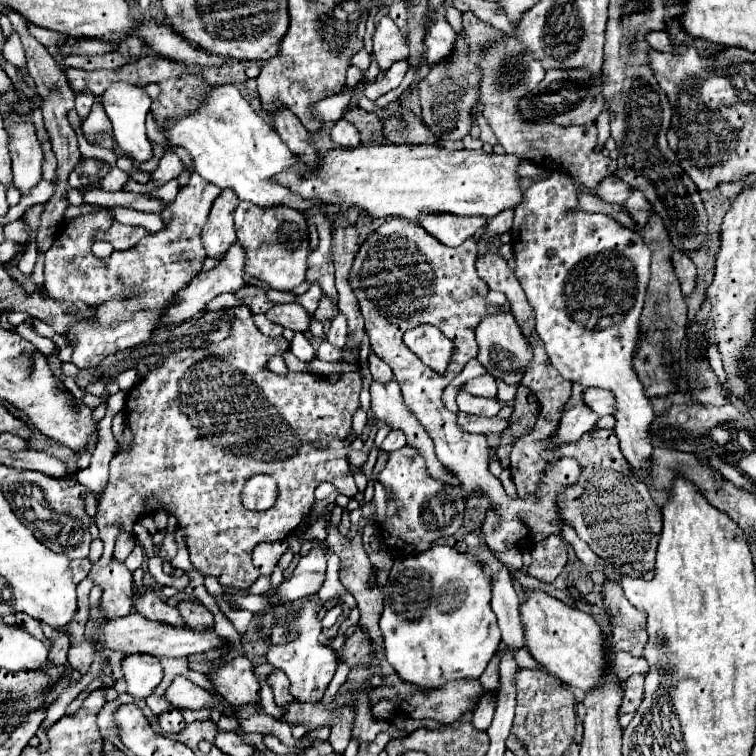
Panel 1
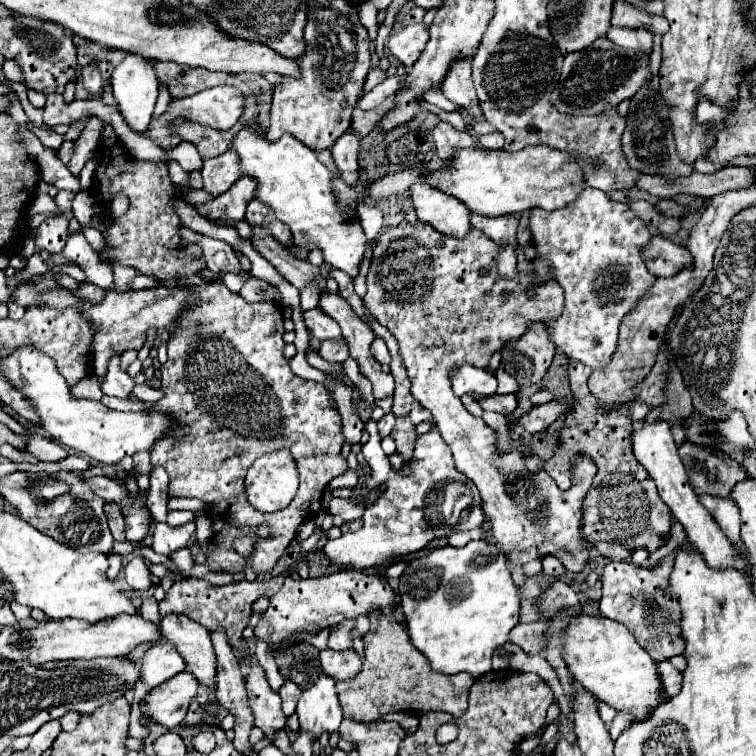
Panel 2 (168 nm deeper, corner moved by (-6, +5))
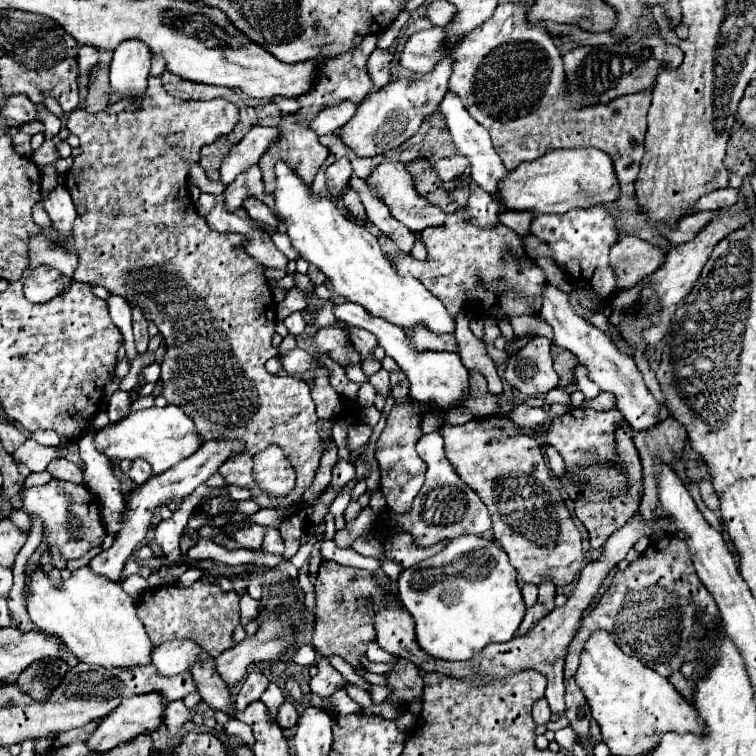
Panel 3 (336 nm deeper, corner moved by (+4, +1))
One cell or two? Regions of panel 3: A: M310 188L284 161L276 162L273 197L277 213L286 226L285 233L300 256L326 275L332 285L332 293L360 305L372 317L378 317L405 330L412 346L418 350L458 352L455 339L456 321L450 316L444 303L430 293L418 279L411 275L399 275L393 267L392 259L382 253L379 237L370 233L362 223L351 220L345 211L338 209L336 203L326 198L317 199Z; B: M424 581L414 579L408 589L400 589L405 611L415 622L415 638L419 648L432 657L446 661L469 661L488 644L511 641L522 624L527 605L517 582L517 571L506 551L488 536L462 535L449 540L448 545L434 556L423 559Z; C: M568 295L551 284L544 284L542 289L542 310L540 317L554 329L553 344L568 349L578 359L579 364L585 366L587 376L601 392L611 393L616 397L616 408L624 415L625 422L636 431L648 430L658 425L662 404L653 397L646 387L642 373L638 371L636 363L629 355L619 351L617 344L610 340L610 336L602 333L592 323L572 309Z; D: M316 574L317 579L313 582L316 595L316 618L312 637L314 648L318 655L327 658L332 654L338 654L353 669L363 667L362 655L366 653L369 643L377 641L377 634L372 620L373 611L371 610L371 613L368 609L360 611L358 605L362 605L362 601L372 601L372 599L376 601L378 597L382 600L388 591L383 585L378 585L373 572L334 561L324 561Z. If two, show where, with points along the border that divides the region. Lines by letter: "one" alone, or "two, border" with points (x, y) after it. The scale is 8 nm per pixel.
A: two, border (405, 330), (422, 325), (436, 334), (450, 332), (454, 334)
B: one
C: one
D: one

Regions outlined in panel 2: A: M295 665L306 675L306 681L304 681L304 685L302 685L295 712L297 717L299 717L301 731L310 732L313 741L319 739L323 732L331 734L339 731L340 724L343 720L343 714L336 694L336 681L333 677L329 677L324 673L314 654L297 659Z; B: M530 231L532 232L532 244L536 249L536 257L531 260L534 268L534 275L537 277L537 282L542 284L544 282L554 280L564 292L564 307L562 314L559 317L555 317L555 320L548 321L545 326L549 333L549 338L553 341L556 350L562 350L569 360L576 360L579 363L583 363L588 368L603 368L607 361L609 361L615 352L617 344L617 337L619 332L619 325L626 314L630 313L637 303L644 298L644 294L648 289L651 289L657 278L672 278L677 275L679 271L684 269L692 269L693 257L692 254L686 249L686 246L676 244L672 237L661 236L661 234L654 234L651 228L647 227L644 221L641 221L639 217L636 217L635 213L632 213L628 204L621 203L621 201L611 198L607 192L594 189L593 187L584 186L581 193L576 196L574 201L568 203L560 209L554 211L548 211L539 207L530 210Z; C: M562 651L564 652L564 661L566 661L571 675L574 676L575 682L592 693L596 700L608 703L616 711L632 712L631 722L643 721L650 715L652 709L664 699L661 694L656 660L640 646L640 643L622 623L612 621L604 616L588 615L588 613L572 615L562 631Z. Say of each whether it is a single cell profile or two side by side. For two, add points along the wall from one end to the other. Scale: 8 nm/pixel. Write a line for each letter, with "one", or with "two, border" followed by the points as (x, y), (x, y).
A: one
B: two, border (654, 234), (641, 251), (641, 254), (645, 266), (657, 277)
C: one

